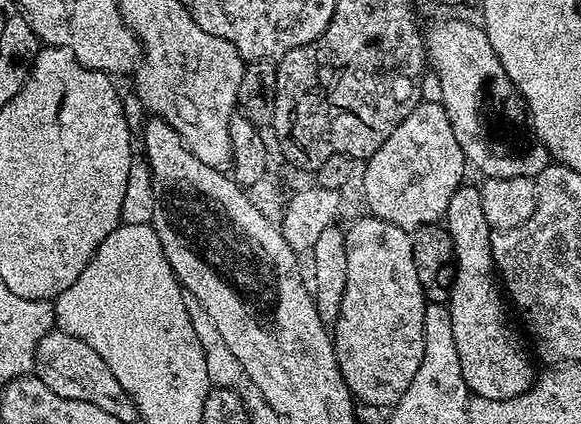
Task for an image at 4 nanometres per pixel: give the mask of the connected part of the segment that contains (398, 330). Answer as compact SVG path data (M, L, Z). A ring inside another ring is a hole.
M364 217L351 223L345 230L347 284L343 288L341 311L331 326L333 351L339 372L358 403L392 408L403 396L403 392L407 392L407 384L415 380L419 364L423 364L423 316L427 299L415 272L410 231L382 218Z

